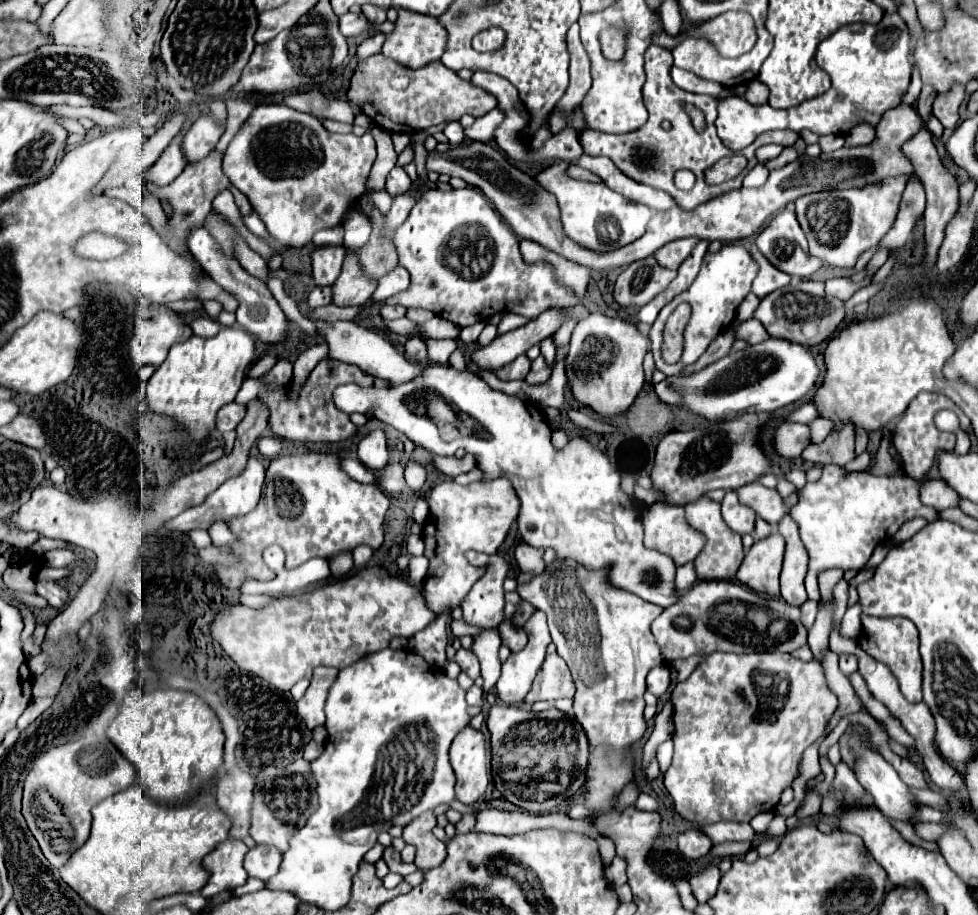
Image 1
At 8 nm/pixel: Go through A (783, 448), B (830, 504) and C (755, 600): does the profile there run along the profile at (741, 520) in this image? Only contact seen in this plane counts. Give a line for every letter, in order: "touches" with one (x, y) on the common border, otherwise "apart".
A: apart
B: apart
C: apart

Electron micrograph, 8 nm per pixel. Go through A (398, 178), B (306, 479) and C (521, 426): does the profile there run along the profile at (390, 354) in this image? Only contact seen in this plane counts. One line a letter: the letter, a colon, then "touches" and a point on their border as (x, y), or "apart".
A: apart
B: apart
C: touches (409, 380)

